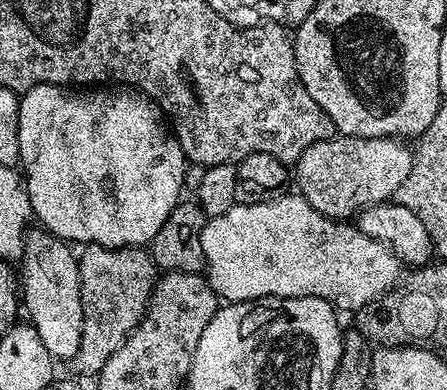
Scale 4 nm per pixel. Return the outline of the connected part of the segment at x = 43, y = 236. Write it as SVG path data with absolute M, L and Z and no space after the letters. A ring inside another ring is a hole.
M42 228L28 229L23 235L21 259L21 302L30 325L49 348L56 360L74 359L81 344L83 331L83 305L81 304L81 276L79 260L74 250L56 234Z

